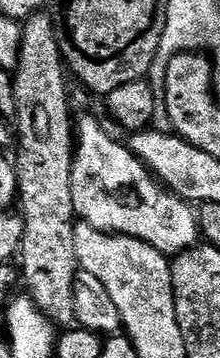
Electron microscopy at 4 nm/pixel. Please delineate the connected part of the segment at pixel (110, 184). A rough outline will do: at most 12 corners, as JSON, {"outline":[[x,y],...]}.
{"outline":[[90,115],[76,123],[72,205],[89,227],[167,257],[200,239],[171,195]]}

